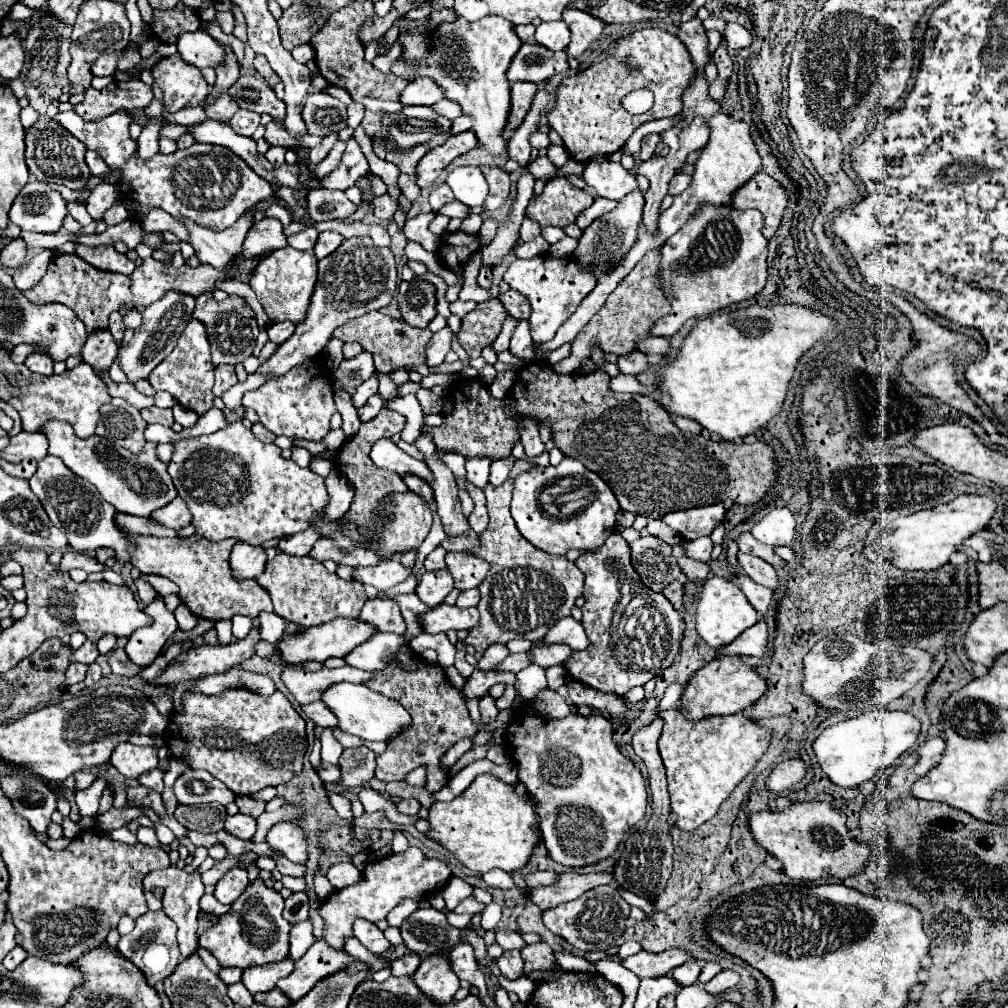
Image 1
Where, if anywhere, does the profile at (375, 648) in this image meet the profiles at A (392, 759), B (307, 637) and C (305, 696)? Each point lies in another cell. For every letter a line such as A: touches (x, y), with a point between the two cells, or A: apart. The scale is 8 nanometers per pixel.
A: touches (392, 659)
B: touches (359, 644)
C: touches (358, 668)

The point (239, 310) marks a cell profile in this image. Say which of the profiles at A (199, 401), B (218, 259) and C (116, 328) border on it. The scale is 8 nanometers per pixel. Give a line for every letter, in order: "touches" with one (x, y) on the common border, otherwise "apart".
A: touches (207, 337)
B: apart
C: apart

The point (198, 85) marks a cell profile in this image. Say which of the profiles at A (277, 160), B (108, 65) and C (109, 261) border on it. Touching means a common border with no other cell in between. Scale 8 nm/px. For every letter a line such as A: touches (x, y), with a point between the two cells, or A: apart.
A: apart
B: apart
C: apart

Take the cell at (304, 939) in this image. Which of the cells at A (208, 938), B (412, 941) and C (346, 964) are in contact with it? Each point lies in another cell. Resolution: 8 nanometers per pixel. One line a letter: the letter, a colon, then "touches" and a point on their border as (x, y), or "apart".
A: touches (288, 940)
B: apart
C: touches (306, 951)

